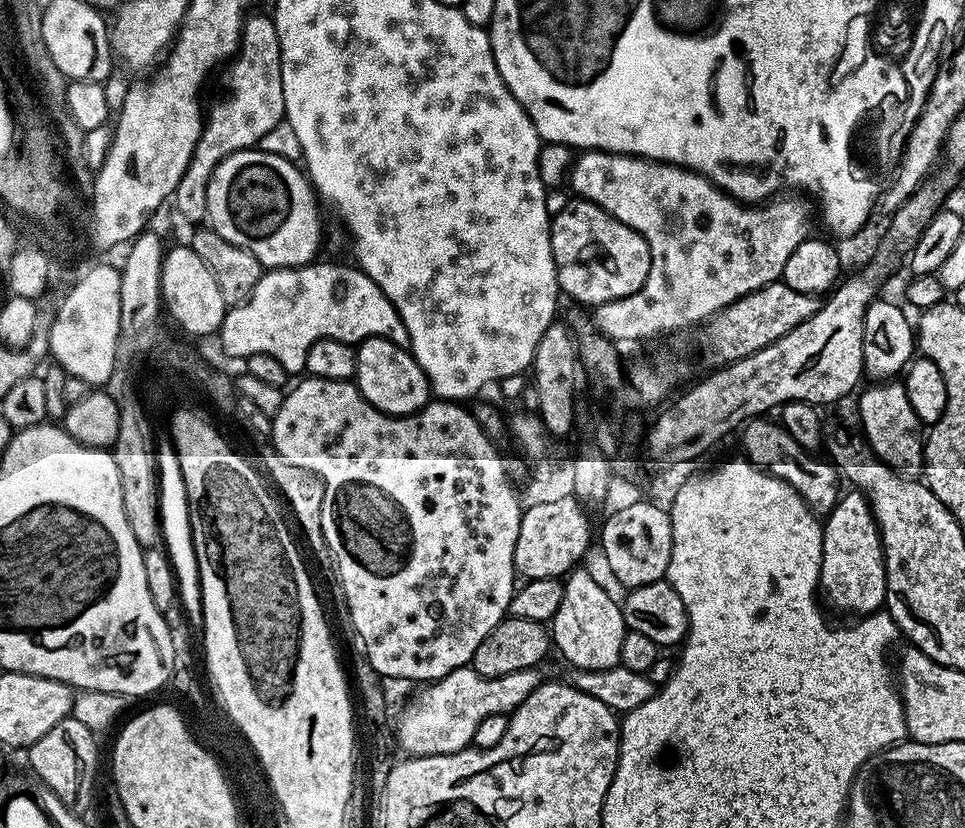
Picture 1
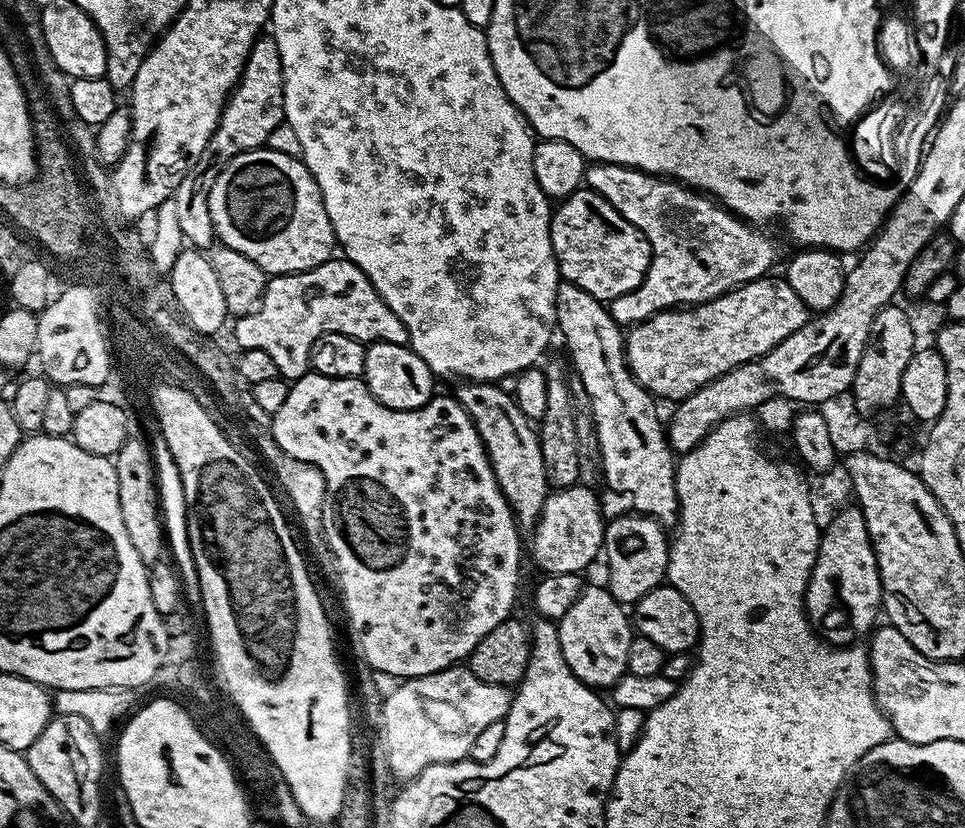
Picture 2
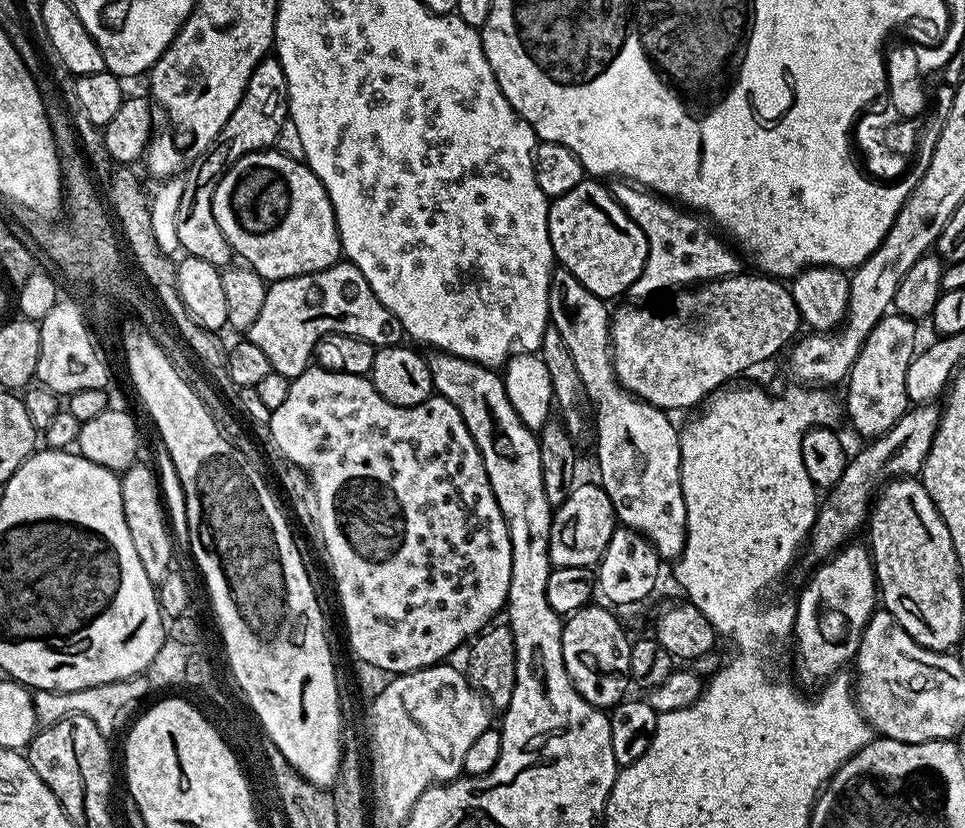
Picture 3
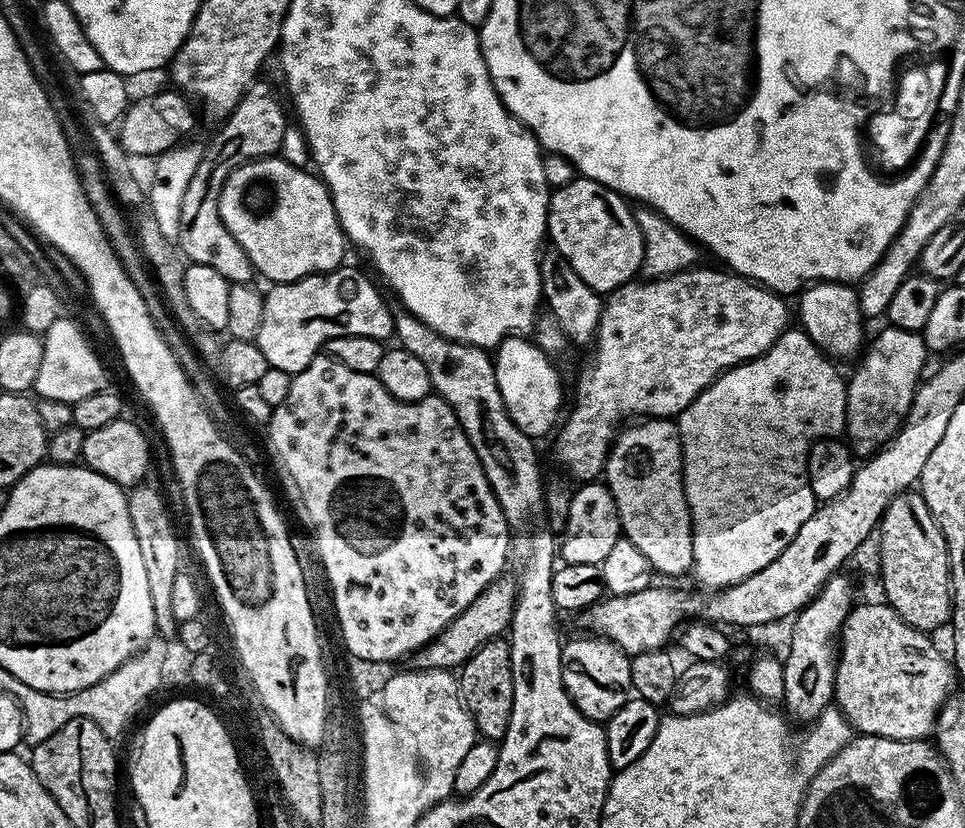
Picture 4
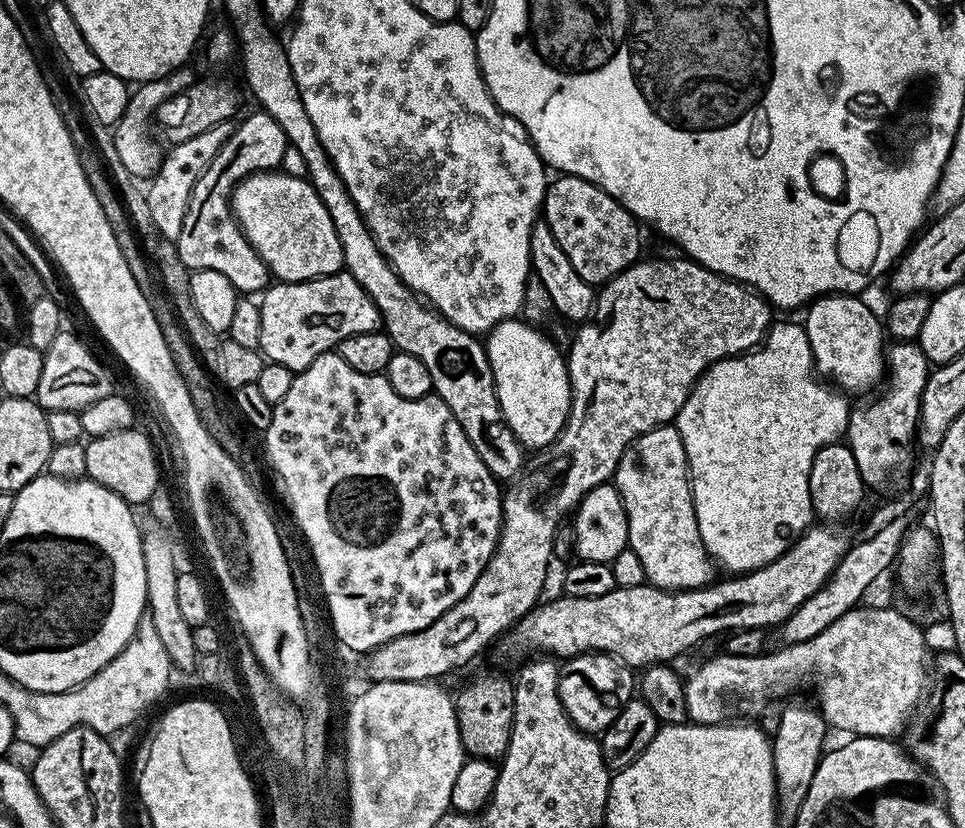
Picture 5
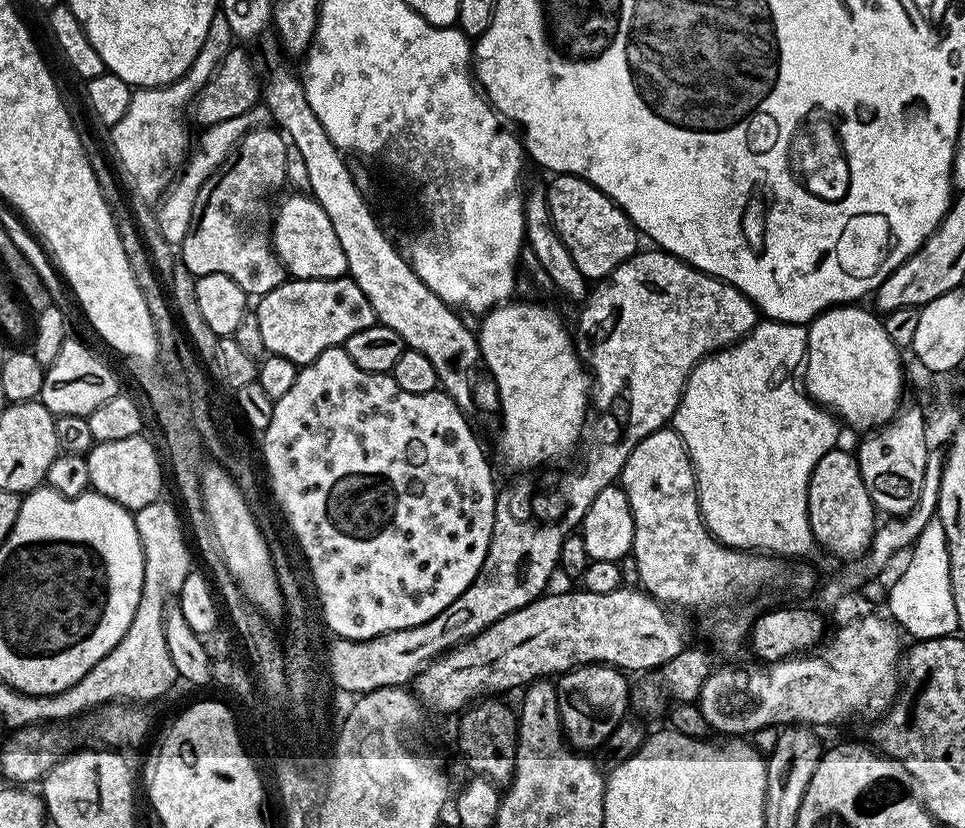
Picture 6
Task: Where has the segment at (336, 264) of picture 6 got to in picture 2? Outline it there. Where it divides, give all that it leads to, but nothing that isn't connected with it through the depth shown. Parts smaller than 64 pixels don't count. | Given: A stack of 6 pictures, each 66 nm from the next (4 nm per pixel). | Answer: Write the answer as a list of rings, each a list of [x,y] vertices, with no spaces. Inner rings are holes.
[[[267,146],[238,154],[221,168],[208,205],[219,243],[258,262],[269,277],[317,268],[337,251],[318,182],[299,156],[278,154]]]

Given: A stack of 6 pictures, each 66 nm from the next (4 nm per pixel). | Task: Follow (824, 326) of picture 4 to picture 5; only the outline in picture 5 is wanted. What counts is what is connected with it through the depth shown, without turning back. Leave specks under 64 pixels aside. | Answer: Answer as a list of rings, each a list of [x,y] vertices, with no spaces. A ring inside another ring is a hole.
[[[856,294],[822,296],[807,305],[808,317],[802,320],[810,338],[815,371],[825,381],[848,394],[864,392],[874,387],[879,380],[880,384],[886,372],[886,333],[881,317],[875,316],[860,299]]]

